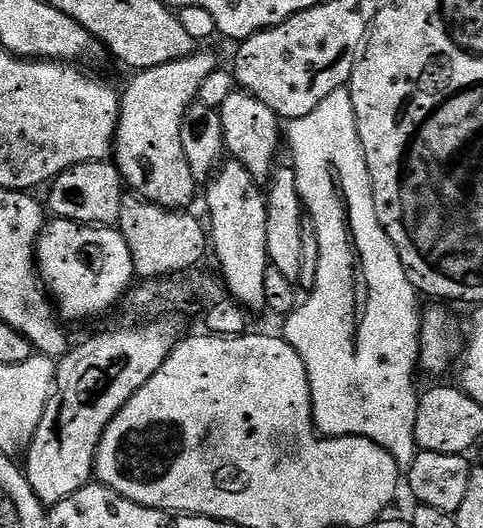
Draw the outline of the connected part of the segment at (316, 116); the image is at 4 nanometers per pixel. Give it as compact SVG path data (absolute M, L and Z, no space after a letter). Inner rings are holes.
M347 88L338 91L330 91L310 115L302 115L298 119L288 121L286 125L286 145L292 148L290 164L296 170L296 183L298 195L304 205L306 213L313 217L314 227L317 229L318 237L318 273L317 283L311 292L297 304L296 310L283 318L282 336L285 341L302 355L302 363L306 363L306 375L310 383L310 395L312 396L312 424L315 425L317 434L322 437L361 437L365 441L378 443L385 451L402 467L412 464L418 452L415 443L414 425L415 415L418 413L419 396L418 390L412 386L412 372L417 372L420 364L420 318L422 316L421 298L416 288L410 283L406 271L402 267L402 259L394 247L394 243L386 235L382 223L378 223L378 215L374 207L374 195L372 194L372 180L370 171L366 167L366 155L362 151L362 143L358 139L358 123L354 115L354 103L352 96L348 94Z

